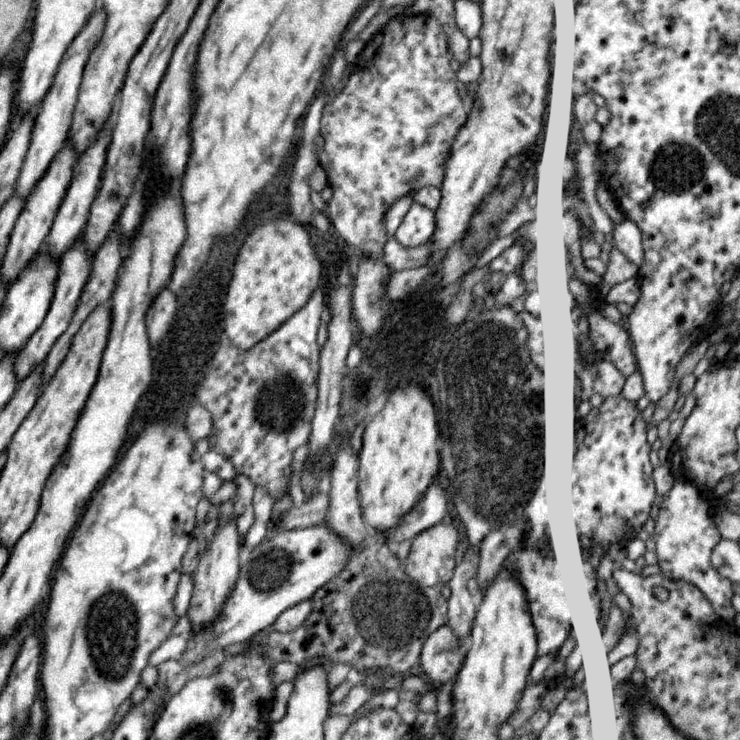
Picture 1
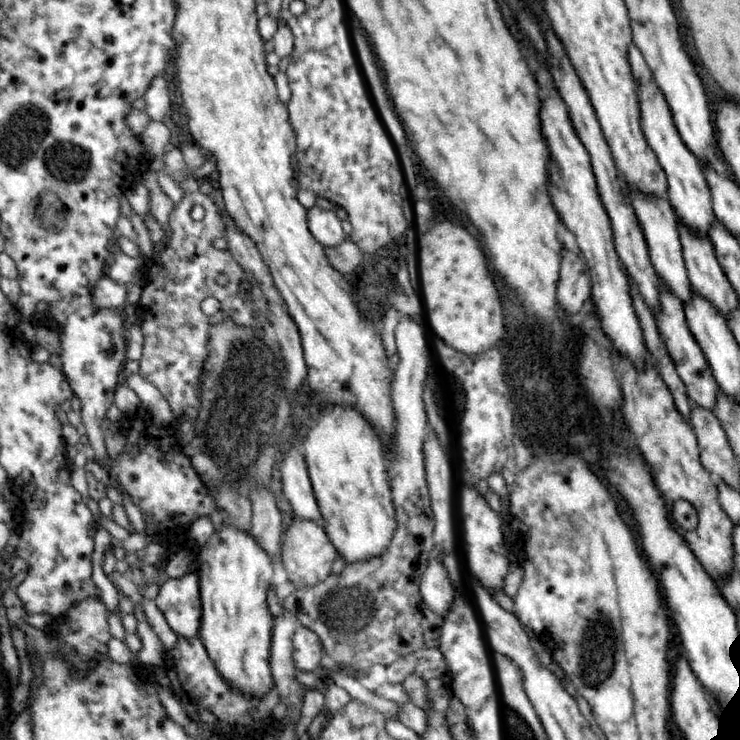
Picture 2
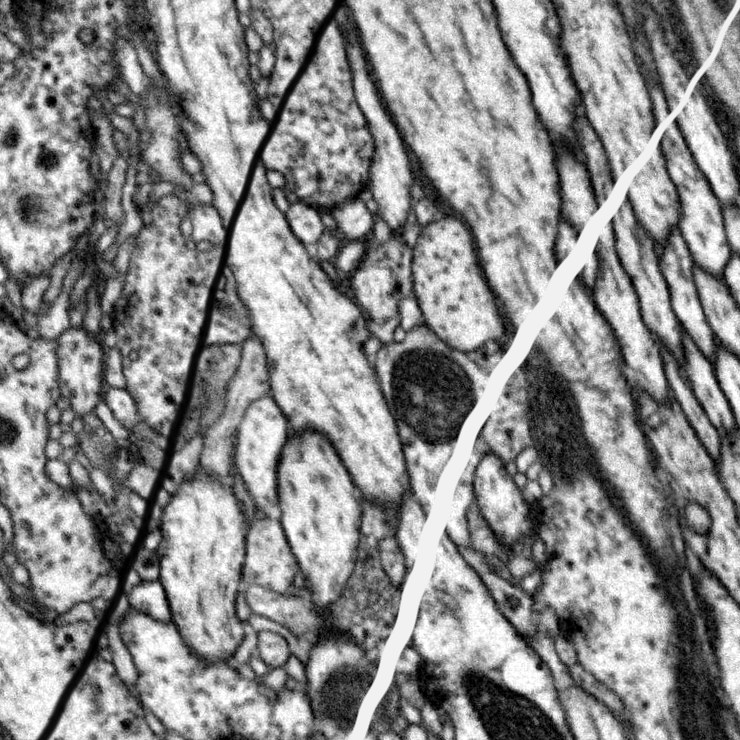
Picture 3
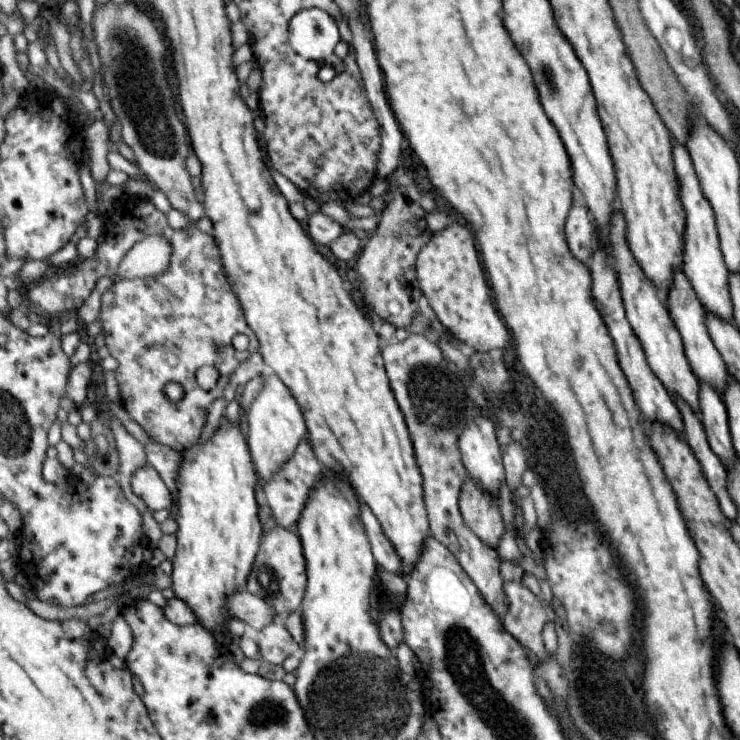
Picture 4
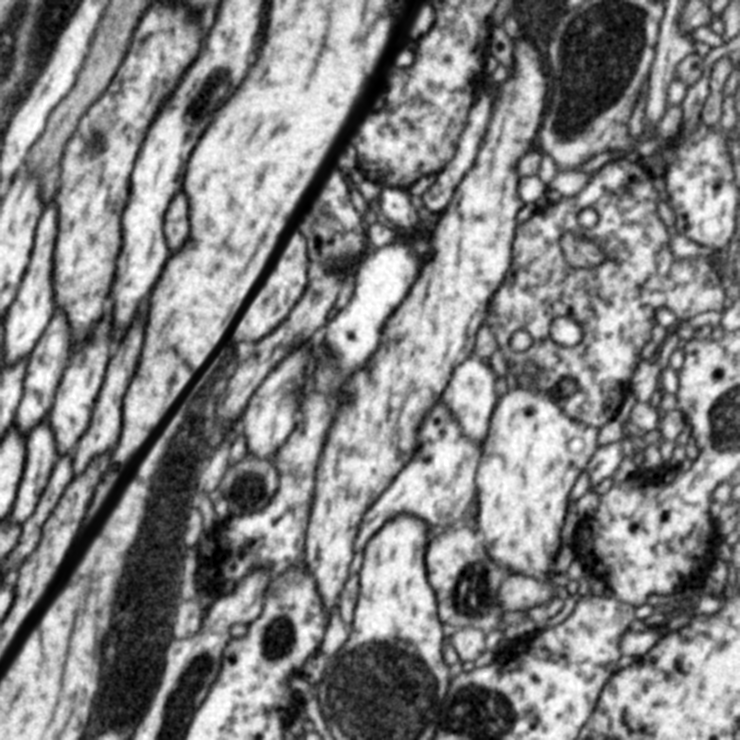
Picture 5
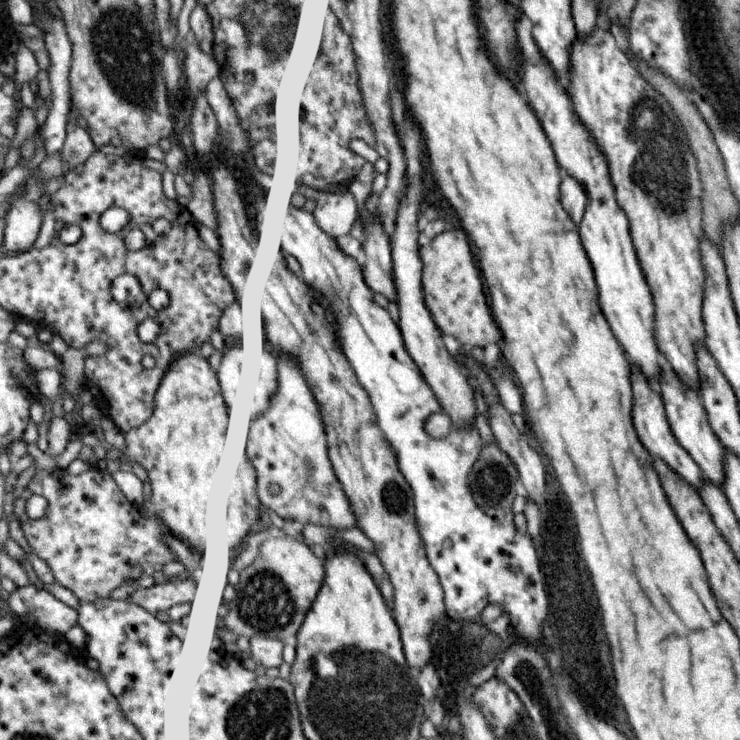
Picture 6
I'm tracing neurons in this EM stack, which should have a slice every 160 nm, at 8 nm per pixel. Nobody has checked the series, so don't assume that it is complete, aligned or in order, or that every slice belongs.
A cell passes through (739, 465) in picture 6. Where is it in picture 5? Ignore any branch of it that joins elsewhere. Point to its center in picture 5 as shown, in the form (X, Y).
(41, 453)

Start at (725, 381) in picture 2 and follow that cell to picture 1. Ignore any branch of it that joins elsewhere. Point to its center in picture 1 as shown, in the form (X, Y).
(27, 300)

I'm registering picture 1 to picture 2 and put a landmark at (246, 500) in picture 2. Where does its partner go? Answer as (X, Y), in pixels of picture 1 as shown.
(492, 504)

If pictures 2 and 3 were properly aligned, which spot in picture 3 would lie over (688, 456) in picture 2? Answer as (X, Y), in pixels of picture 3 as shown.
(701, 455)

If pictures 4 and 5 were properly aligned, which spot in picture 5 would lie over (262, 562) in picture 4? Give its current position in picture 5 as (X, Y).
(471, 559)

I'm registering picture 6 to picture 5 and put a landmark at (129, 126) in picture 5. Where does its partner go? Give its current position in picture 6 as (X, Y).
(624, 121)

